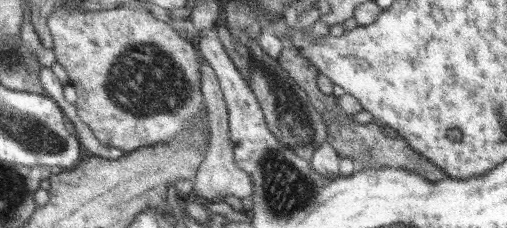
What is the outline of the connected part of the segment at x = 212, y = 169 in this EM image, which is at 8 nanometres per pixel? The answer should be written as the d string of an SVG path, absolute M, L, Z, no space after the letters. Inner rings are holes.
M204 60L202 73L204 73L204 77L201 83L204 101L207 103L207 113L209 115L207 127L209 128L210 137L203 155L204 159L197 170L196 176L194 179L191 179L193 183L193 193L195 193L195 198L197 196L199 203L219 202L224 197L227 197L227 195L233 195L241 200L243 198L251 198L251 196L253 196L254 183L250 175L245 173L235 161L234 146L231 142L231 137L229 137L227 105L225 99L223 99L218 77L206 60Z

